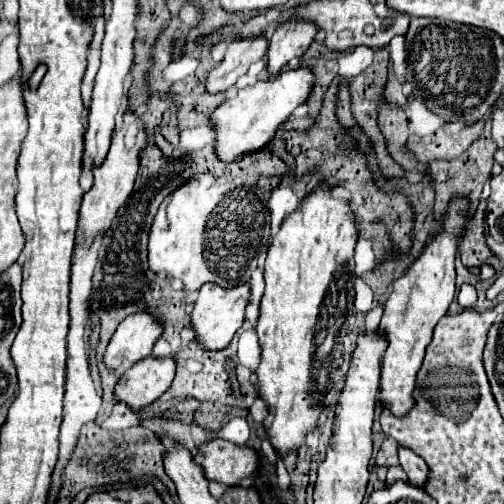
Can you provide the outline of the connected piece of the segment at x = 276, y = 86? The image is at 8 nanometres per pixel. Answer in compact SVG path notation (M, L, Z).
M297 68L297 70L285 70L279 72L277 78L257 82L255 86L245 86L233 96L229 96L221 106L217 106L209 114L209 122L215 130L215 154L221 162L237 162L245 154L261 150L269 140L273 138L275 130L281 126L281 122L297 108L301 106L309 90L313 86L313 74L309 68Z

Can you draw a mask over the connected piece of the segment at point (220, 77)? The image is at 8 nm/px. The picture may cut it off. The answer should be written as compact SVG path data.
M257 36L253 40L235 40L225 52L225 58L211 70L207 78L207 92L219 94L233 88L235 82L247 74L249 66L265 56L265 48L265 36Z

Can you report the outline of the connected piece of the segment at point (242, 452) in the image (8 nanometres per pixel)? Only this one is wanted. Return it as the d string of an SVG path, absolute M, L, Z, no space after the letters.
M211 438L199 446L193 458L205 472L207 480L225 486L237 486L241 478L257 470L257 454L247 446L235 446L223 438Z

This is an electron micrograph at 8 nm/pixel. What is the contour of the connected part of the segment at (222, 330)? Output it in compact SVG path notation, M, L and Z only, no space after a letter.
M205 284L199 290L199 296L191 310L191 328L195 332L195 340L203 350L223 350L229 346L231 338L239 330L245 320L243 308L249 300L249 284L237 288L221 288L217 284Z

